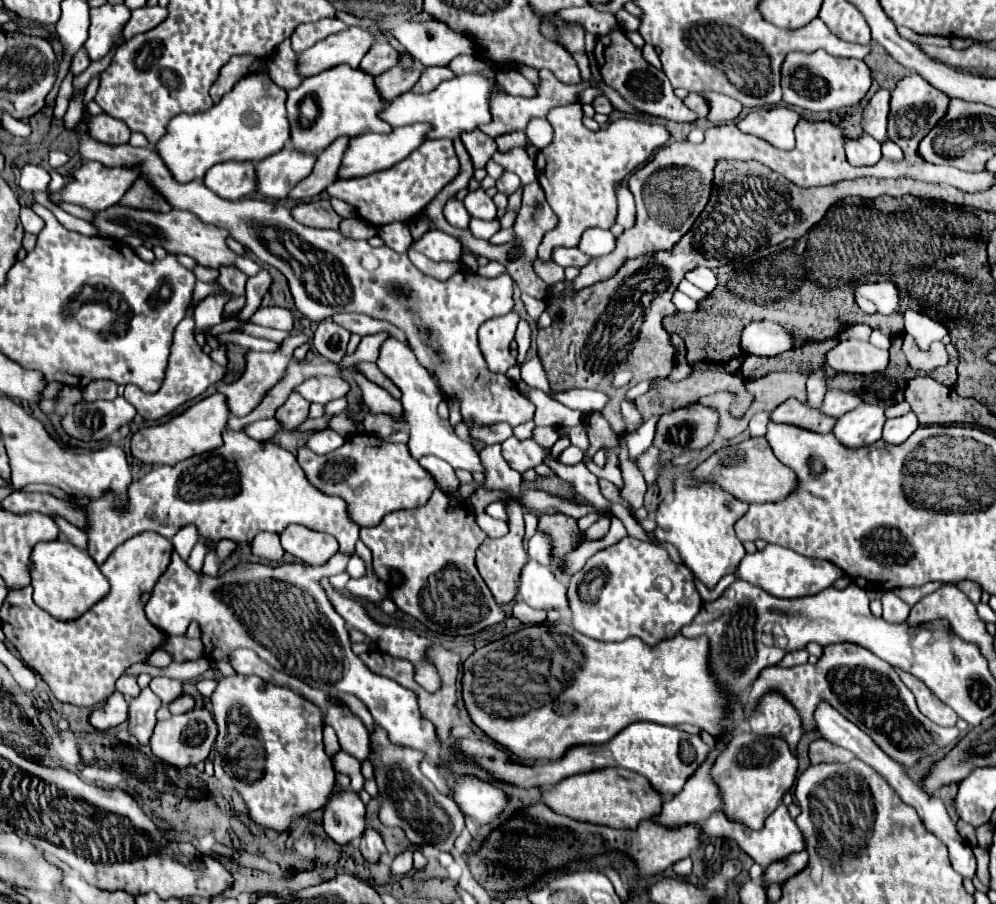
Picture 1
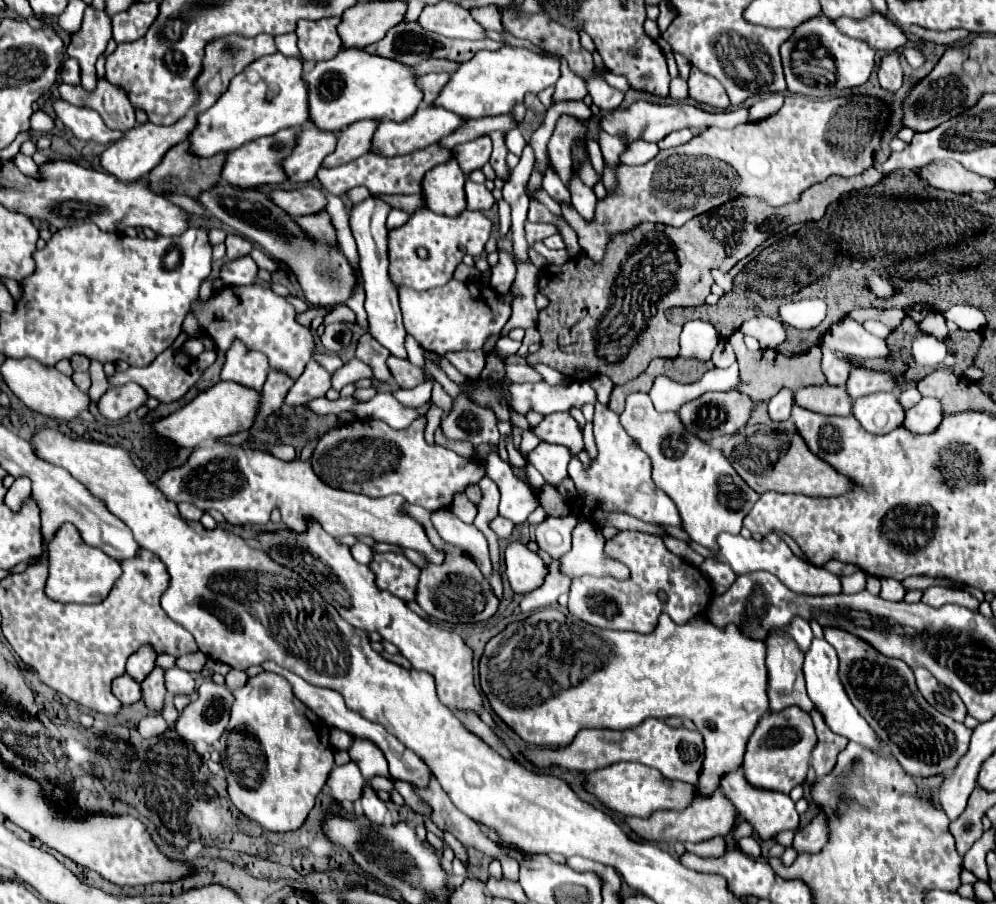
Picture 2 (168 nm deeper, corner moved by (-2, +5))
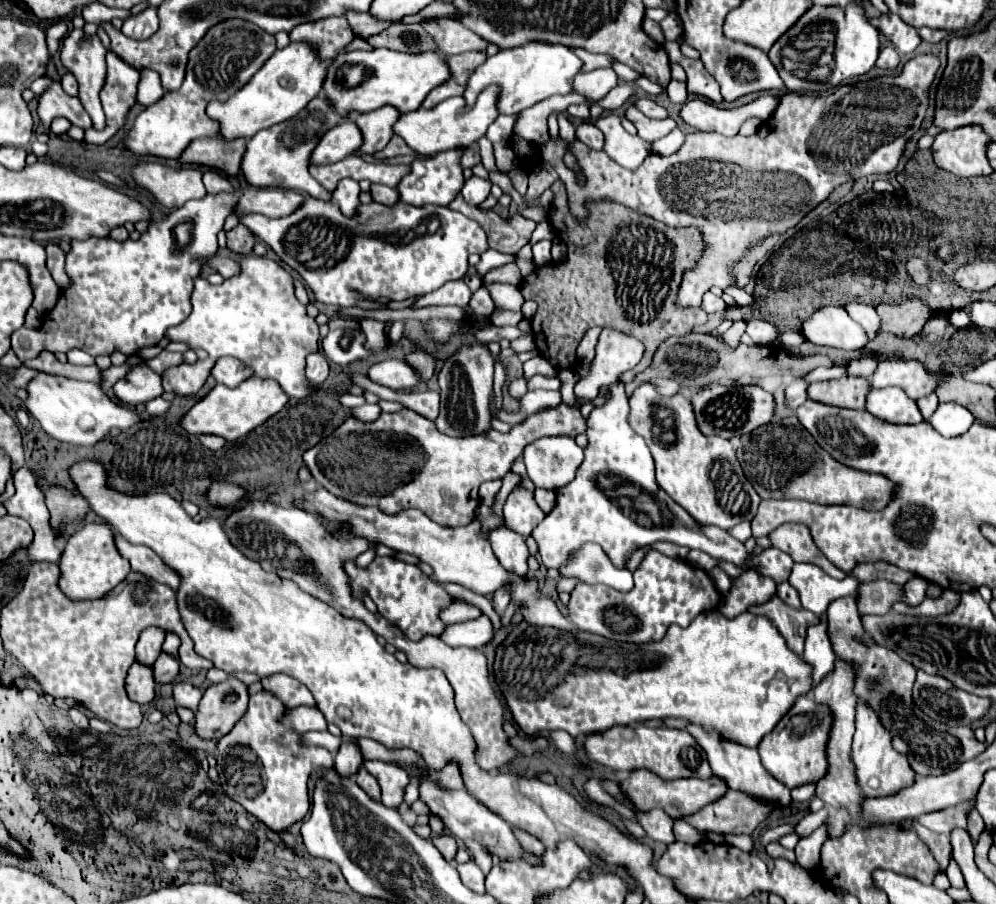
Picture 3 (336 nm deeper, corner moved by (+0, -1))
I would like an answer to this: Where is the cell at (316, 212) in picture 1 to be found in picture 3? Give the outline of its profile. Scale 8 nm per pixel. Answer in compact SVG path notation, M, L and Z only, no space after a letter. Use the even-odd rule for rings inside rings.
M246 188L238 206L236 206L236 214L230 214L226 218L224 230L232 230L238 222L240 216L246 214L264 214L268 218L282 218L292 214L298 204L302 204L304 196L300 192L294 190L282 190L282 188Z

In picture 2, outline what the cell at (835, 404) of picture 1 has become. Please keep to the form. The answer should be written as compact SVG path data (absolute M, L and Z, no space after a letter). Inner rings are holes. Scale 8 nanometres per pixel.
M854 368L848 376L848 382L844 384L844 390L848 390L848 396L852 400L866 396L866 394L874 394L874 392L890 392L894 390L894 380L890 374L886 372L874 372L868 368Z

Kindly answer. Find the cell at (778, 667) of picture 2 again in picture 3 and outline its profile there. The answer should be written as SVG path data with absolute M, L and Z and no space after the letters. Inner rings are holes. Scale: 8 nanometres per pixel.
M772 596L768 602L760 606L750 606L748 610L752 614L768 616L778 626L778 630L782 632L782 636L786 638L786 642L790 644L790 648L794 648L798 656L802 656L802 650L804 650L806 626L820 622L820 618L814 616L812 612L806 612L804 608L794 610L788 604L784 604L778 596Z

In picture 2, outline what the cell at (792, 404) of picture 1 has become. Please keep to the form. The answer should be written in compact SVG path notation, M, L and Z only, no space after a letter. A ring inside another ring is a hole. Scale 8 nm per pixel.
M808 386L800 388L794 394L794 404L804 406L816 414L830 414L830 416L850 416L852 400L844 392L844 388L832 386Z

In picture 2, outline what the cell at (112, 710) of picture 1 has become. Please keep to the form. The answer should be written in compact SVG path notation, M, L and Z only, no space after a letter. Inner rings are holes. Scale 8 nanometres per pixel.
M122 674L112 682L112 694L122 702L122 704L134 704L142 698L140 694L140 684L134 682L128 674Z

